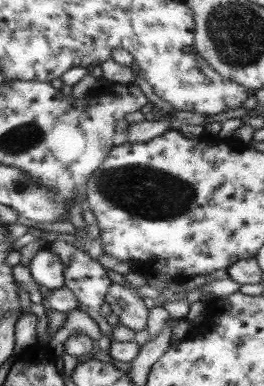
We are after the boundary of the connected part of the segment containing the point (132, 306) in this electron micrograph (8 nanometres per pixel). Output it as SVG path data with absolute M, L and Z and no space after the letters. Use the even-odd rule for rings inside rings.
M111 283L103 297L108 303L112 315L118 317L118 323L132 331L140 331L146 327L146 316L149 307L145 299L138 296L132 288Z

